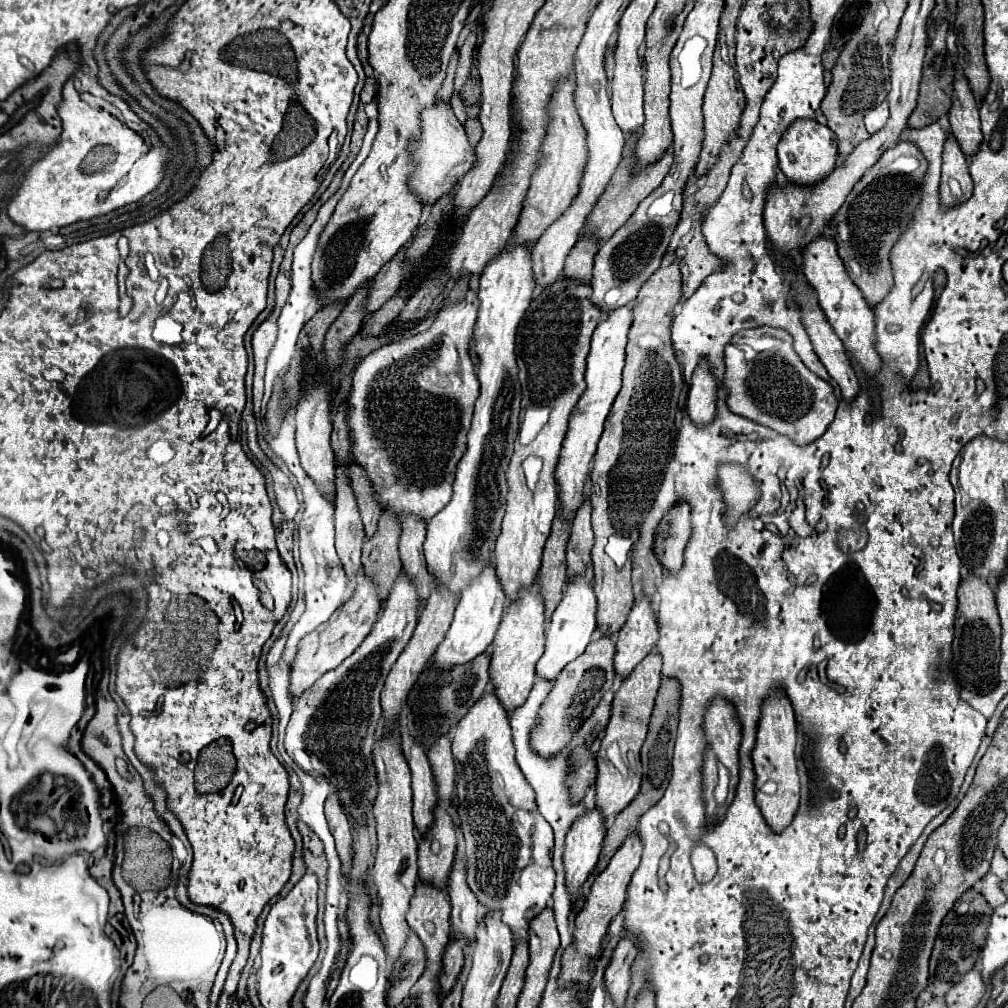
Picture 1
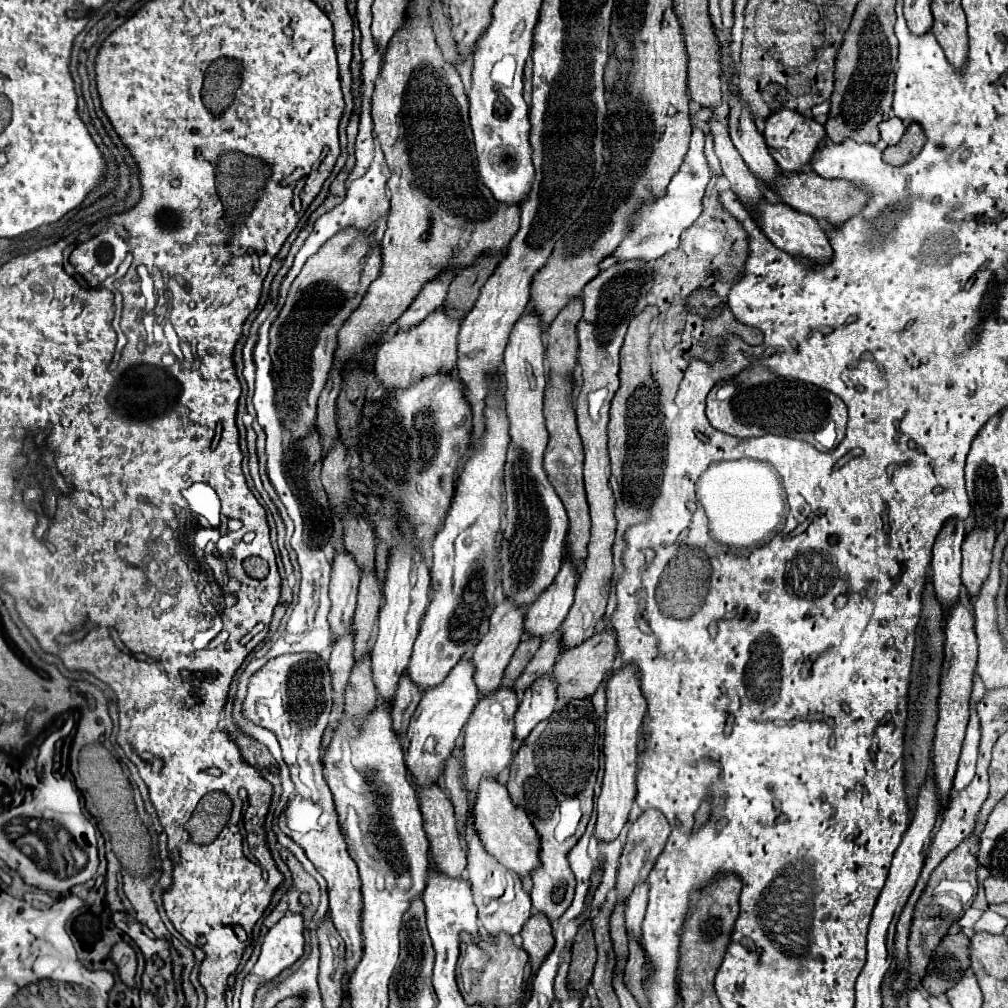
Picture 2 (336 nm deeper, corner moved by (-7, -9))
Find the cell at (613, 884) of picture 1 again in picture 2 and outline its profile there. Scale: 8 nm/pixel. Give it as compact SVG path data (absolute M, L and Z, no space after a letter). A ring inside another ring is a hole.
M658 810L642 812L642 816L630 826L628 842L626 842L626 846L622 850L622 856L620 856L620 870L618 870L618 878L616 878L616 902L624 902L626 904L628 896L634 890L634 886L648 878L656 858L664 850L668 834L670 834L670 824L664 818L664 814L658 812Z

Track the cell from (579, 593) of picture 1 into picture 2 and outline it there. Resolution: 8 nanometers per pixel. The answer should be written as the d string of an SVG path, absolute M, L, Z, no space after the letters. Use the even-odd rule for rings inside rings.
M540 676L530 688L526 688L520 708L516 712L516 738L526 738L532 728L546 720L558 704L558 688L552 676Z

